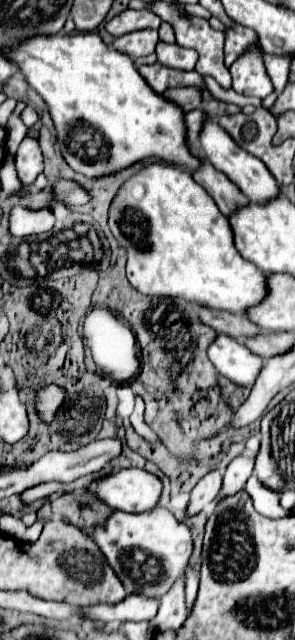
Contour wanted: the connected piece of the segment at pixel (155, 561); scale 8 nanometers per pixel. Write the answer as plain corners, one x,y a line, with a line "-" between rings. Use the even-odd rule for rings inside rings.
155,507
143,513
113,511
103,523
93,523
81,517
63,517
63,521
87,533
99,545
109,565
125,585
127,593
139,589
141,593
147,593
147,597
161,597
169,591
173,581
189,567
187,561
193,551
189,527
179,523
167,509

